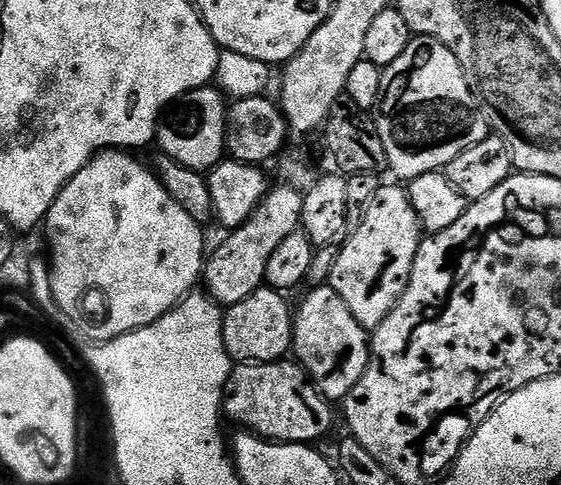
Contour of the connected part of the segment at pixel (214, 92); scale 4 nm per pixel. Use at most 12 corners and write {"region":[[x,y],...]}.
{"region":[[197,88],[163,108],[161,155],[209,170],[226,149],[228,104]]}

